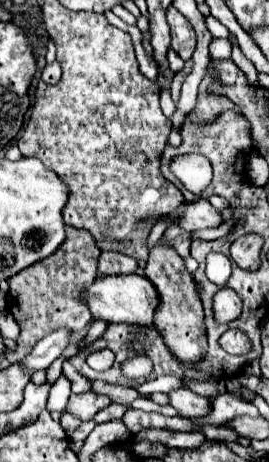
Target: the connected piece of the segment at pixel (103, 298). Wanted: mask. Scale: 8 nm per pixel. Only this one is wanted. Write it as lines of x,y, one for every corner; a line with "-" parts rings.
115,275
115,277
97,277
95,283
83,293
91,315
109,323
127,323
139,327
153,327
153,317
159,307
159,293
147,277
139,275

